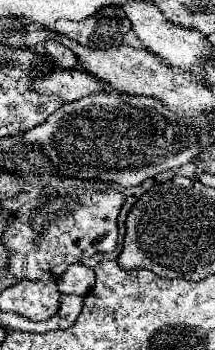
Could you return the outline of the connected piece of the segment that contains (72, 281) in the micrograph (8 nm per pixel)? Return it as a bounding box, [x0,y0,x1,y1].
[57,263,95,295]

